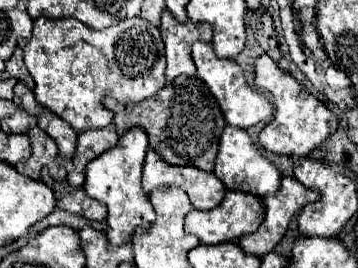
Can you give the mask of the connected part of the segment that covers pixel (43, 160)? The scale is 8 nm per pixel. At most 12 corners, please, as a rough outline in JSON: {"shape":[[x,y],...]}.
{"shape":[[32,127],[30,159],[16,171],[38,179],[42,167],[56,163],[58,149],[42,129]]}

